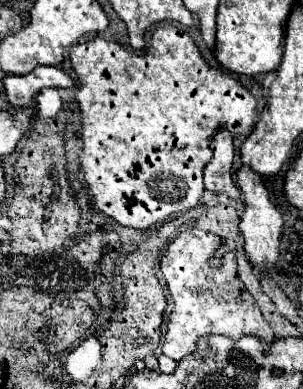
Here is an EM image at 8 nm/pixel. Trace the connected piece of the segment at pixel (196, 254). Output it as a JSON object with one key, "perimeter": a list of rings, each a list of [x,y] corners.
{"perimeter":[[[188,227],[188,229],[190,231],[182,231],[166,247],[158,263],[168,283],[170,295],[174,299],[174,311],[170,313],[162,353],[178,361],[196,349],[196,341],[202,335],[212,335],[212,333],[232,337],[232,339],[238,339],[240,335],[258,335],[266,343],[272,343],[274,335],[270,325],[264,321],[258,303],[244,289],[244,283],[238,277],[236,255],[226,253],[222,259],[222,267],[212,269],[208,265],[208,259],[222,245],[220,237],[208,231],[200,231],[196,227]]]}

